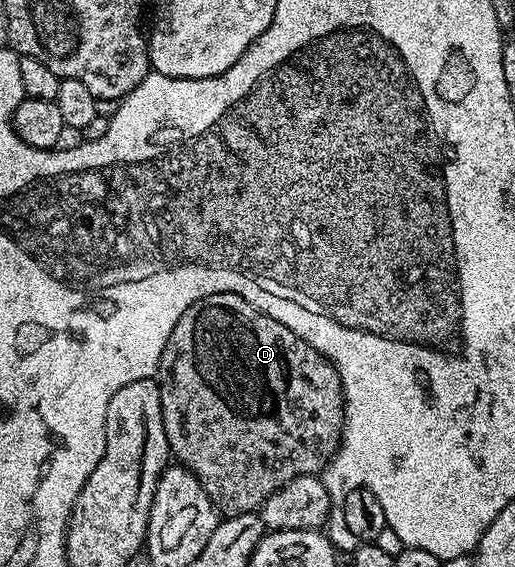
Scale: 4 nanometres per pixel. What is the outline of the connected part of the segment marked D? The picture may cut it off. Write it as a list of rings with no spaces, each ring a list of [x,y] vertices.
[[[235,293],[208,295],[204,299],[192,303],[192,307],[188,307],[188,311],[184,311],[184,315],[180,315],[180,319],[176,323],[176,327],[172,327],[172,335],[168,335],[168,343],[160,355],[156,380],[160,391],[164,435],[168,439],[168,447],[173,460],[192,475],[196,475],[200,487],[204,487],[204,491],[210,496],[210,501],[214,504],[215,509],[226,517],[235,517],[241,513],[261,510],[268,495],[280,491],[280,487],[284,487],[284,483],[297,477],[321,474],[330,458],[334,456],[338,442],[342,440],[344,420],[342,380],[338,377],[338,372],[334,370],[332,362],[322,353],[318,353],[314,347],[304,343],[304,339],[300,339],[300,335],[288,331],[288,327],[284,327],[284,323],[264,315],[256,307],[252,307],[252,303],[248,303]]]

